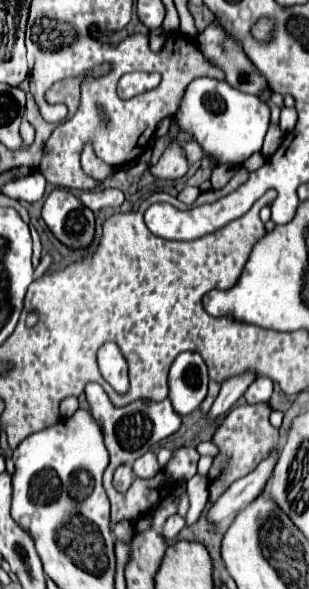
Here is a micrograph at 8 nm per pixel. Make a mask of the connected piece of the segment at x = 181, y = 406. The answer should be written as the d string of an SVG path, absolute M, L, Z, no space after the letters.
M182 352L174 360L168 374L168 388L168 398L180 416L200 406L208 390L208 370L198 352Z

